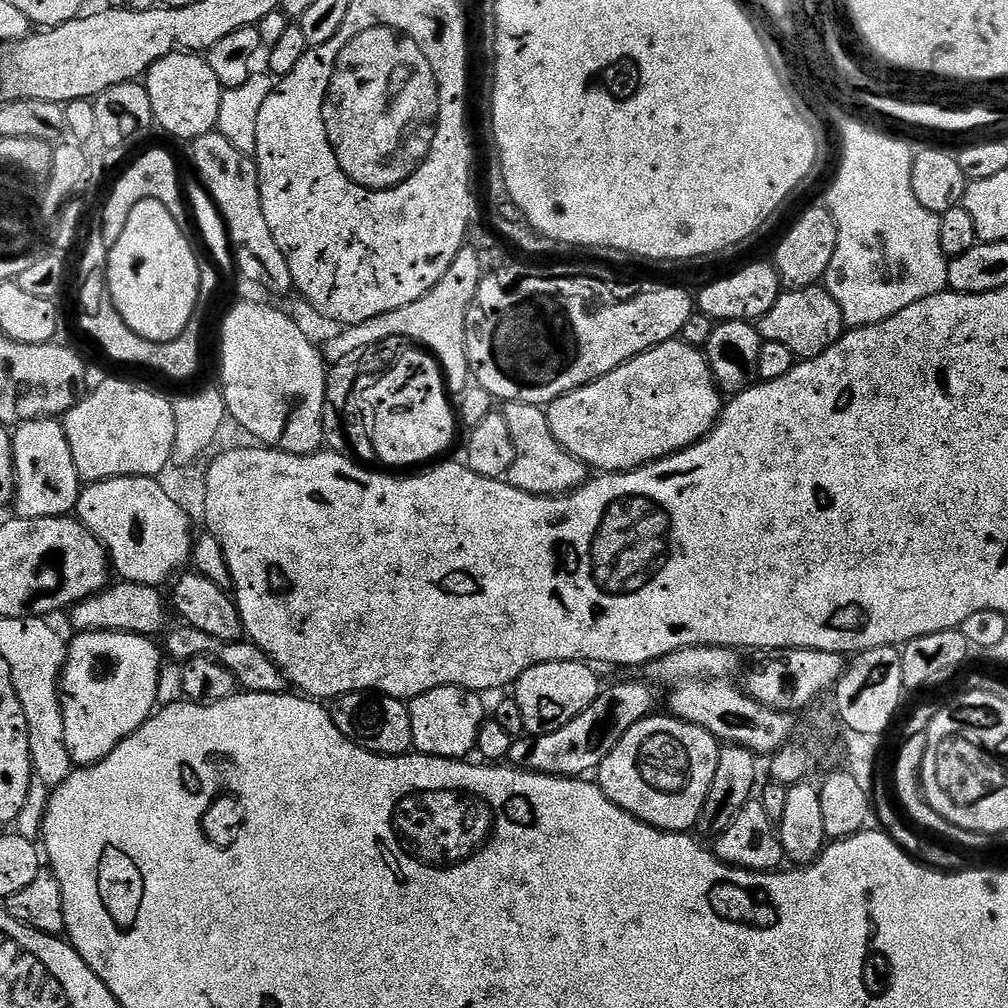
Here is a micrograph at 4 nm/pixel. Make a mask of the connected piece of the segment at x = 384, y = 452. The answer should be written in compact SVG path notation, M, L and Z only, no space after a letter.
M424 350L404 352L376 381L366 395L370 409L370 445L376 456L392 470L408 470L411 464L435 461L452 444L458 416L446 387L440 361Z

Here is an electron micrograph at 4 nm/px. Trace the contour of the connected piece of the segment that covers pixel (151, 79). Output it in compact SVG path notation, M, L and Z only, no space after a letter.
M174 51L166 58L154 62L142 80L150 94L153 121L164 132L191 142L202 134L216 131L218 106L222 102L222 89L207 59L195 52Z

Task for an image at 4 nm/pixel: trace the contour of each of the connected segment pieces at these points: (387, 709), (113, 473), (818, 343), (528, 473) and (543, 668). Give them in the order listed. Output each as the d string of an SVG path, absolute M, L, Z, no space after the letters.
M351 692L331 701L330 711L334 726L350 738L359 748L370 750L379 756L407 756L413 751L414 730L410 726L410 710L405 701L393 696L381 696L379 692Z
M105 379L98 383L78 401L69 412L65 412L62 423L66 438L70 442L70 454L78 470L81 481L97 484L100 480L109 480L119 476L159 477L164 467L172 464L174 450L174 410L172 400L160 392L151 392L140 384L131 384L128 380Z
M823 286L803 288L802 290L781 291L774 306L758 321L760 338L763 341L778 342L781 346L790 346L797 358L812 360L818 354L830 350L846 331L842 310L838 302Z
M509 400L503 405L502 411L506 426L510 429L510 439L514 441L514 466L510 466L507 483L535 496L563 496L564 493L575 492L577 488L588 483L588 465L567 452L558 442L558 438L554 438L548 413L541 405Z
M559 660L530 666L530 670L523 672L514 685L514 698L522 709L525 733L532 738L554 734L554 730L562 730L566 722L578 718L586 706L600 697L602 683L595 671L591 663L582 660Z

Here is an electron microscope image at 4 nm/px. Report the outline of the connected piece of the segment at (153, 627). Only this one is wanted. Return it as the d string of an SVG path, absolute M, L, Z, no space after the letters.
M117 581L101 592L97 592L88 599L84 599L73 607L68 616L75 631L81 632L128 632L140 636L157 637L167 629L166 610L167 599L162 596L163 591L142 583Z

